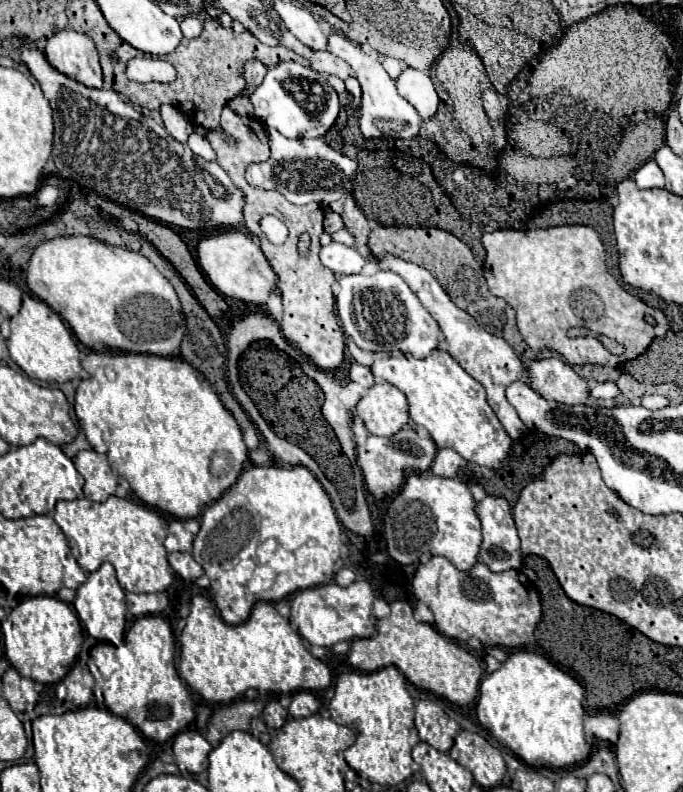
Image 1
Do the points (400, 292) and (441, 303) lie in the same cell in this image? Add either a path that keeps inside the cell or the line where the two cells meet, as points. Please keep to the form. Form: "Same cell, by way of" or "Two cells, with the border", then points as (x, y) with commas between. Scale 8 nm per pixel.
Two cells, with the border (377, 268), (390, 270), (405, 280), (409, 288), (423, 303), (423, 306), (437, 320), (443, 336)

